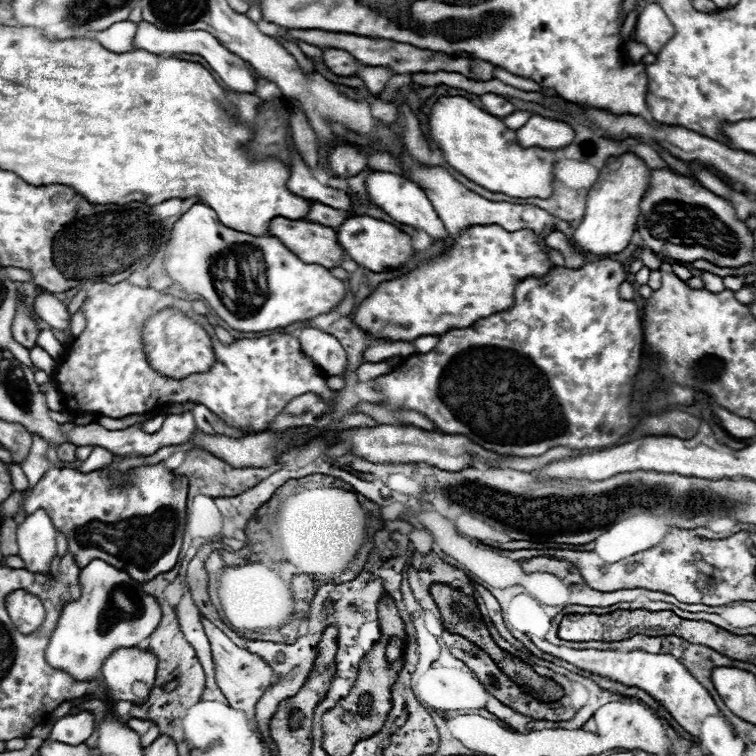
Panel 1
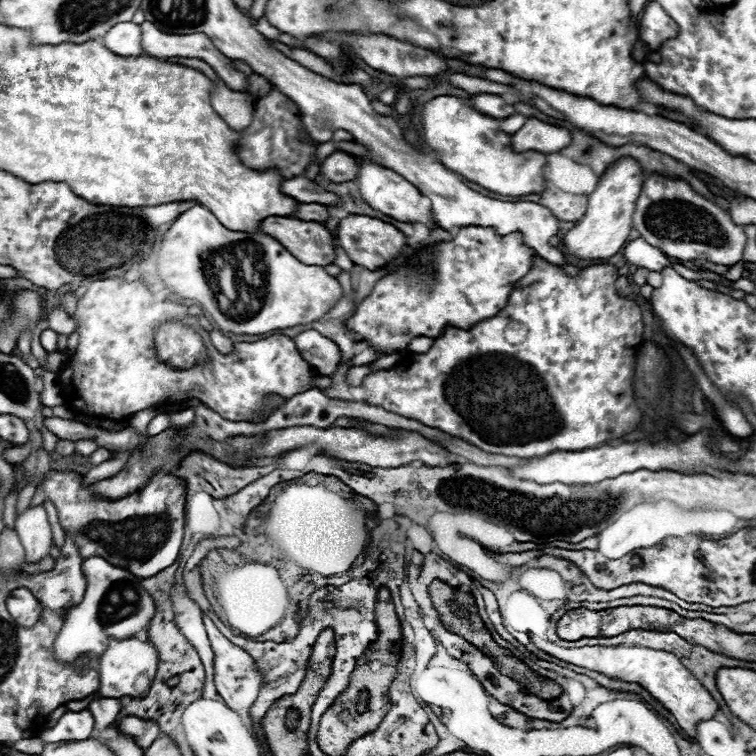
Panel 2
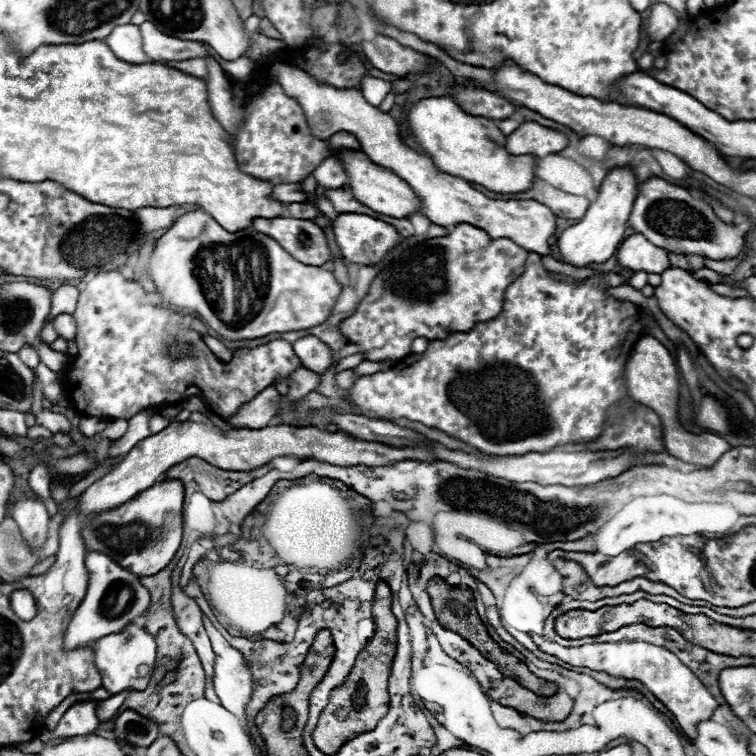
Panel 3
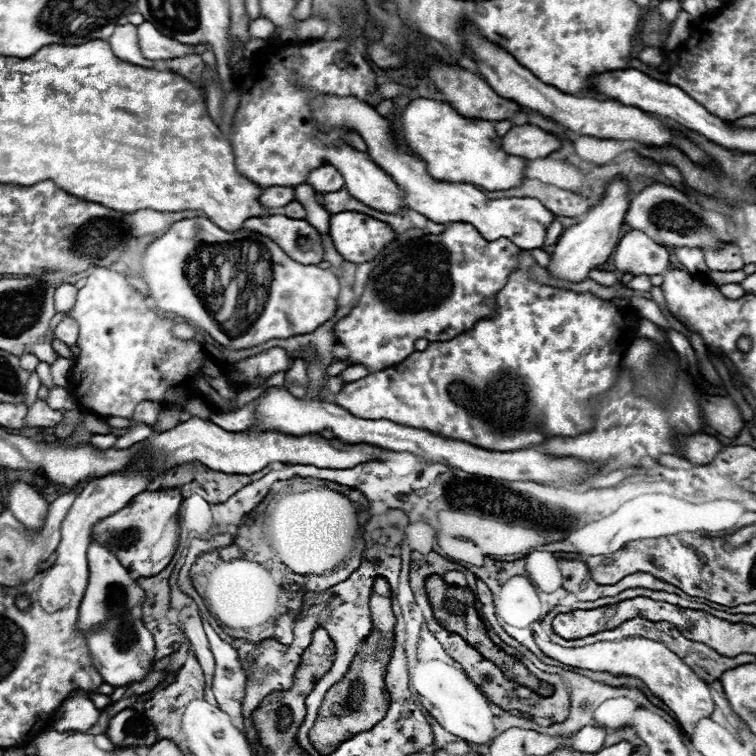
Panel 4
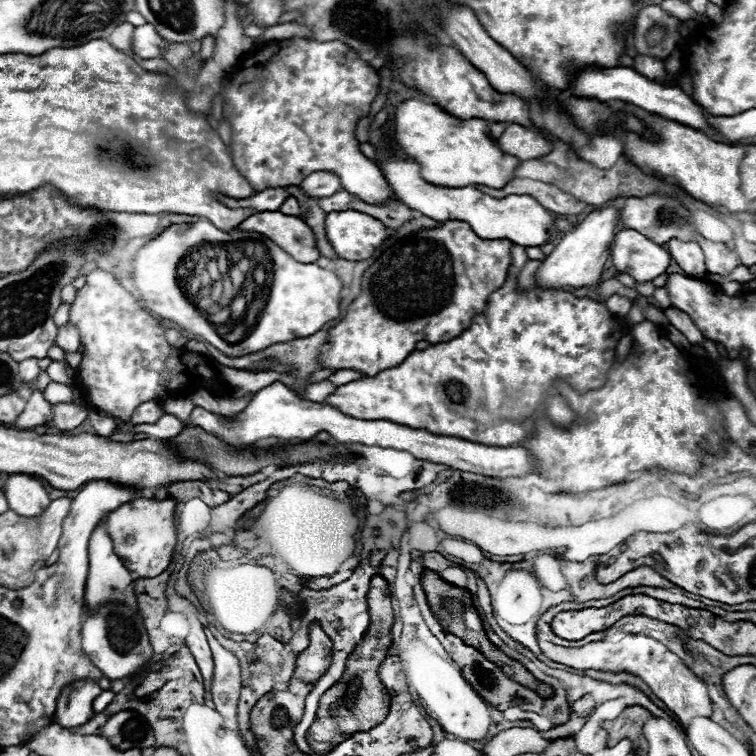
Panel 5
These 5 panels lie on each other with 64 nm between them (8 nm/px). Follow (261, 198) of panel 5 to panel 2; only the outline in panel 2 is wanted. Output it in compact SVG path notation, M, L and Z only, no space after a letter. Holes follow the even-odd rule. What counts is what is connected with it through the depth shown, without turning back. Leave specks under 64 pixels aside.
M300 174L298 178L290 178L282 182L280 188L284 194L292 196L298 202L318 202L318 204L326 204L326 206L338 206L340 204L340 196L336 196L334 192L324 190L318 182L308 180L306 174Z

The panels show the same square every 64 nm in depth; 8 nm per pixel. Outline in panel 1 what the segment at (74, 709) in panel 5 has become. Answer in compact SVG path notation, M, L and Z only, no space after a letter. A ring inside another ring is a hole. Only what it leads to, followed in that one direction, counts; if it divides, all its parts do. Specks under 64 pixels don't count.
M82 712L76 716L68 714L54 724L48 738L78 746L92 736L92 730L94 730L94 716L90 712Z

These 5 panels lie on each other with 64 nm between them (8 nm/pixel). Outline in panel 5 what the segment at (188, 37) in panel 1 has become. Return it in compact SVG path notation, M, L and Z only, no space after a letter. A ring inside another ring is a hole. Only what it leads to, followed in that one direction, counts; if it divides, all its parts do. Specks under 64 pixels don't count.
M144 24L144 26L136 26L134 28L134 38L132 38L132 50L140 56L140 58L158 58L164 54L168 46L168 40L164 40L156 28L152 24Z

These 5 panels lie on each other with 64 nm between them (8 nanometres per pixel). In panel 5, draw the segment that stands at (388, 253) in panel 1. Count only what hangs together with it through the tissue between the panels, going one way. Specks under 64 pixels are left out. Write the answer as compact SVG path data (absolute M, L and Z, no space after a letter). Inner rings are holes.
M344 210L326 216L326 236L340 258L360 262L388 238L388 228L368 214Z

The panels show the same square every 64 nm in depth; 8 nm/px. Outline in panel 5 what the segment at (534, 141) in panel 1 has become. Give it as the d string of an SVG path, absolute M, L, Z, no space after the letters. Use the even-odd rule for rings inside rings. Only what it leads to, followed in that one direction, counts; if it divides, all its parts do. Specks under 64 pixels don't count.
M510 124L498 138L498 146L504 154L516 156L520 160L532 160L546 156L552 150L552 142L542 136L542 132L524 128L520 124Z

